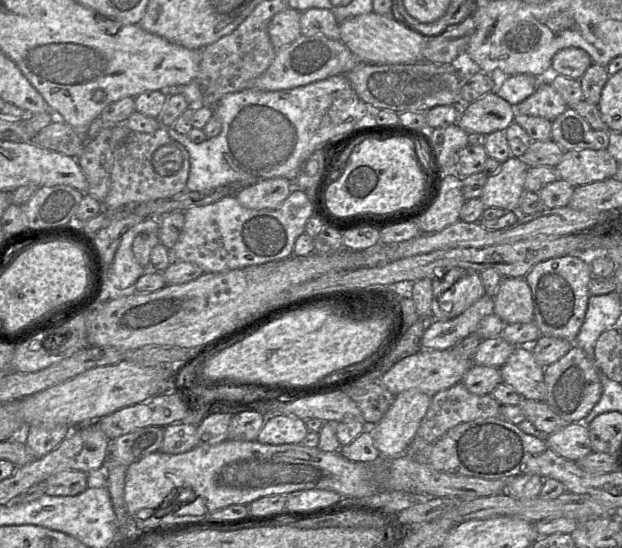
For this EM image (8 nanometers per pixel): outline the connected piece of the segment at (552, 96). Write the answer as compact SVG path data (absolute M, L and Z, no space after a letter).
M546 80L532 95L514 106L514 117L521 114L544 118L552 122L566 109L567 105L561 95Z

